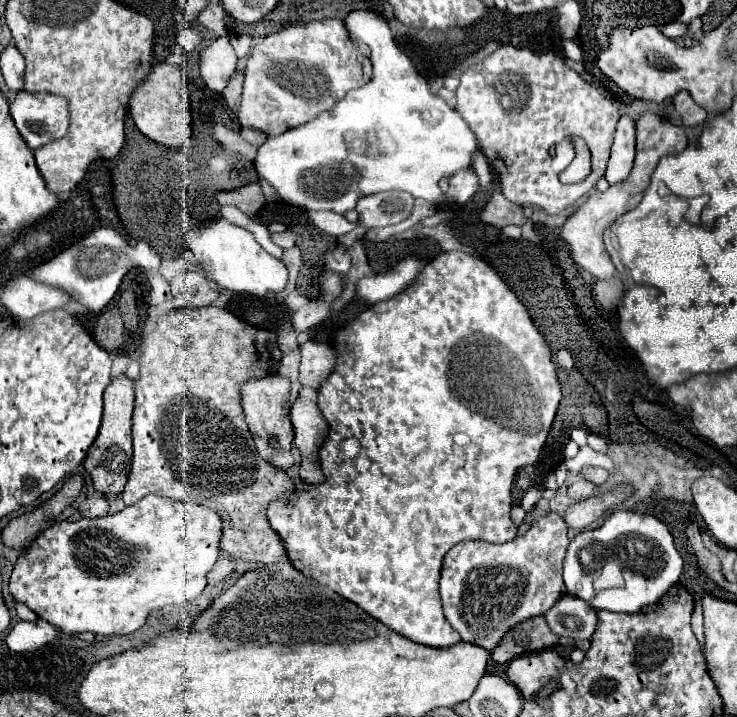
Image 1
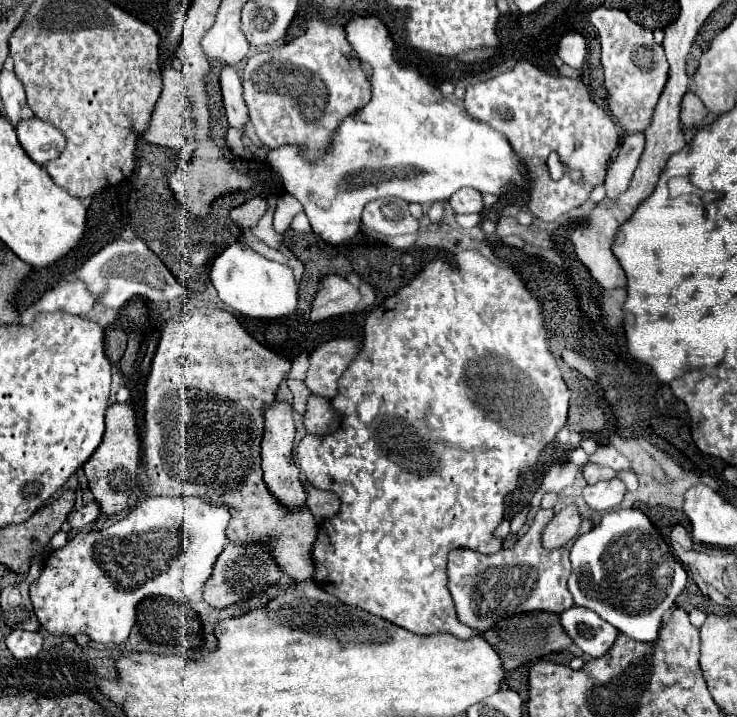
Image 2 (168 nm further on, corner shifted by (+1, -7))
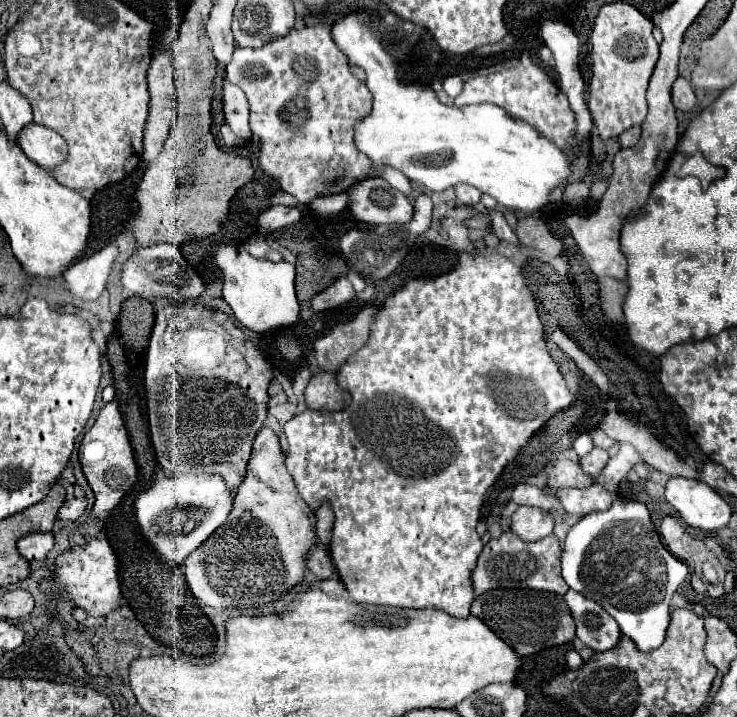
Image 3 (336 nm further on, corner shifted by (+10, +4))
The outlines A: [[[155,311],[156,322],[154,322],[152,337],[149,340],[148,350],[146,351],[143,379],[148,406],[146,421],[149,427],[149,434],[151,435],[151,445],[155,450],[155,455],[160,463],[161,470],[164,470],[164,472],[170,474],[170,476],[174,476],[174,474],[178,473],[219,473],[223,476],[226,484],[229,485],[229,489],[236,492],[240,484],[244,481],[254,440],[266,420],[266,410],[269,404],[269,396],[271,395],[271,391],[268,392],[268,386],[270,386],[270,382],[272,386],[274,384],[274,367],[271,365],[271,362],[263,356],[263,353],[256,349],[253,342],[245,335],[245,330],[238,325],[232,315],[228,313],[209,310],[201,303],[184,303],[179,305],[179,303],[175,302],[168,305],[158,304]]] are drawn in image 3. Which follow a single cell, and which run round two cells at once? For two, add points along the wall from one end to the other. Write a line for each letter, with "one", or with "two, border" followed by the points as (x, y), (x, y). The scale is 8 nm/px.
A: one

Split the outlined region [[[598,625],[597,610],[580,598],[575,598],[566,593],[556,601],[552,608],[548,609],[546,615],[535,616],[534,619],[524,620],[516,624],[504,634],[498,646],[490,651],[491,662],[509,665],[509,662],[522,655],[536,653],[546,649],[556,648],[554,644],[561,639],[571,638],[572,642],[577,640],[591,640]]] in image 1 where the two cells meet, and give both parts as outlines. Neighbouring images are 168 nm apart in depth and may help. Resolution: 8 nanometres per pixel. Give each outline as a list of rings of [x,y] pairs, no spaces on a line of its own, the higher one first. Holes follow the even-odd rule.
[[[566,593],[546,612],[548,627],[562,640],[591,640],[598,625],[597,610]]]
[[[545,615],[535,616],[519,622],[504,634],[503,640],[490,651],[491,662],[505,667],[522,655],[556,648],[556,642],[561,642],[561,638],[548,627]]]

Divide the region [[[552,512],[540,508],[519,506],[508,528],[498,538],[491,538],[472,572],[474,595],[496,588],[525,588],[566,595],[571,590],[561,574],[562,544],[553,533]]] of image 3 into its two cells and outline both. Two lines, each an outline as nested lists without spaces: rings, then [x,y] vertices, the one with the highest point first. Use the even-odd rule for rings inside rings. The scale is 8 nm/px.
[[[519,506],[511,517],[508,528],[524,542],[536,542],[553,534],[554,516],[552,512],[540,508]]]
[[[507,528],[498,538],[491,538],[483,546],[482,553],[472,572],[474,595],[496,588],[525,588],[566,595],[571,590],[561,574],[562,544],[553,533],[536,542],[520,540]]]

